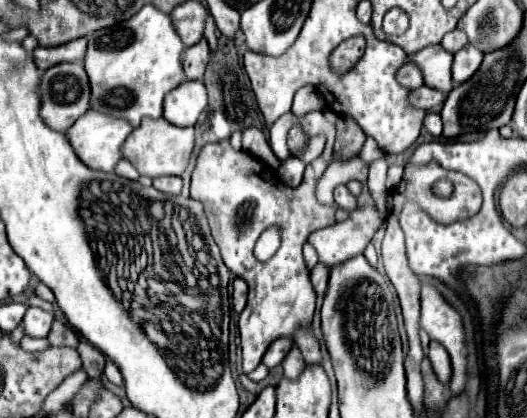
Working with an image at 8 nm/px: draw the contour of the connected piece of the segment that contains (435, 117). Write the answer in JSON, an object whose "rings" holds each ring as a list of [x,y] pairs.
{"rings":[[[428,112],[426,118],[424,118],[424,128],[432,134],[432,136],[440,136],[442,134],[442,120],[440,120],[440,114],[434,114],[434,112]]]}

